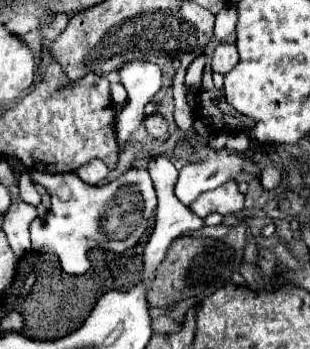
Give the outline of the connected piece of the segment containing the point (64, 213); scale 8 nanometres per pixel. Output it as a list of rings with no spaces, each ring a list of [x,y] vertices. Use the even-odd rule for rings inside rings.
[[[133,167],[125,173],[121,173],[119,177],[115,177],[113,181],[105,183],[105,185],[87,185],[83,183],[79,177],[75,177],[73,173],[65,173],[65,175],[51,175],[51,173],[41,173],[41,171],[31,171],[31,177],[35,183],[41,183],[49,189],[51,195],[51,209],[47,215],[37,215],[29,227],[31,231],[31,245],[35,251],[39,253],[53,253],[59,257],[59,261],[63,263],[63,271],[69,275],[83,275],[87,271],[87,251],[91,247],[101,247],[107,251],[115,251],[121,253],[129,247],[133,247],[141,235],[147,229],[149,217],[155,211],[157,205],[157,197],[155,197],[155,189],[151,183],[151,177],[147,173],[147,169],[143,167]],[[127,187],[133,187],[133,191],[127,191]]]

